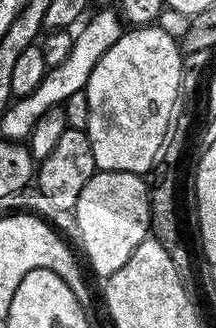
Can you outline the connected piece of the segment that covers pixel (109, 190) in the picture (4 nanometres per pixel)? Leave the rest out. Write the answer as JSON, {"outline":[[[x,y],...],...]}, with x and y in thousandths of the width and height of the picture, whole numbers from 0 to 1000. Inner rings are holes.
{"outline":[[[440,521],[426,543],[407,543],[407,567],[370,579],[370,616],[352,616],[333,649],[343,683],[361,692],[361,720],[380,729],[380,756],[417,790],[417,817],[468,848],[505,848],[611,787],[611,762],[648,750],[657,732],[681,729],[694,707],[694,573],[653,534],[630,524],[463,524]]]}

